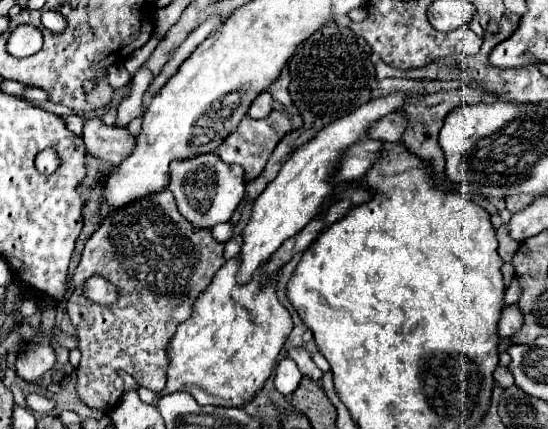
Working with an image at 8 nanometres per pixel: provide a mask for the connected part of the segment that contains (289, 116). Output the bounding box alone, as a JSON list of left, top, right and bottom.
[216,111,302,181]

